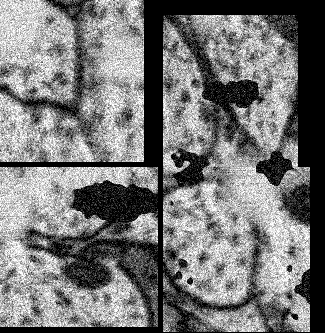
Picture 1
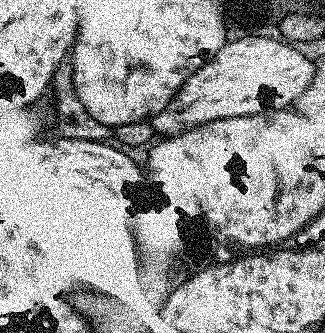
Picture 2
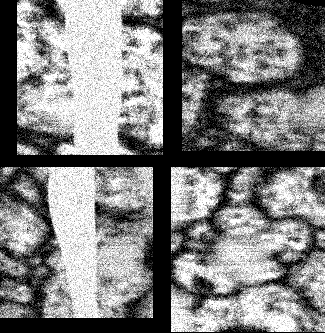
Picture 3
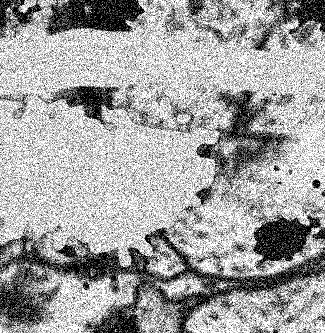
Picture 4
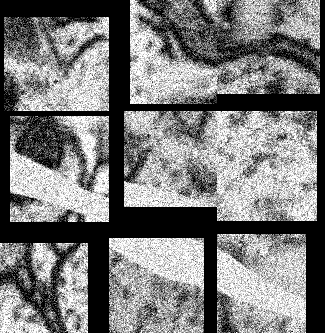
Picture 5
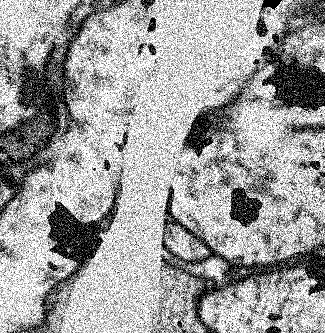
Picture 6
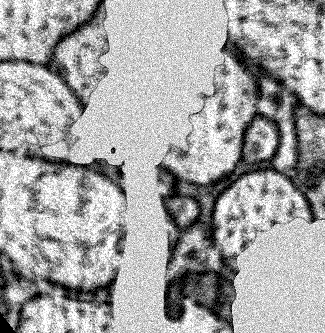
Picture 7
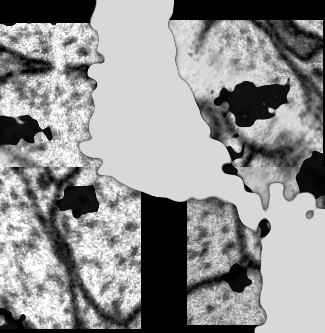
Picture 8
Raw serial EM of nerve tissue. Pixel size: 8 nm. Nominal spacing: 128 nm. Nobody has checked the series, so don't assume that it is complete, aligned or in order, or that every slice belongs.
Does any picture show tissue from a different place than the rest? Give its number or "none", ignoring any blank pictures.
3

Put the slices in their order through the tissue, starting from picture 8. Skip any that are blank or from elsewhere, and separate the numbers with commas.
8, 2, 7, 6, 1, 4, 5

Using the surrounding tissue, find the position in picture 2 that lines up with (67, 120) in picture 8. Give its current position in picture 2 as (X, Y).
(123, 41)

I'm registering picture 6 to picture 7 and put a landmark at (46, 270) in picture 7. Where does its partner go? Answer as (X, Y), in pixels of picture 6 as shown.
(83, 31)

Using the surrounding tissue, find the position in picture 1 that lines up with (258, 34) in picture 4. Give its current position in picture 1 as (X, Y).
(2, 91)

